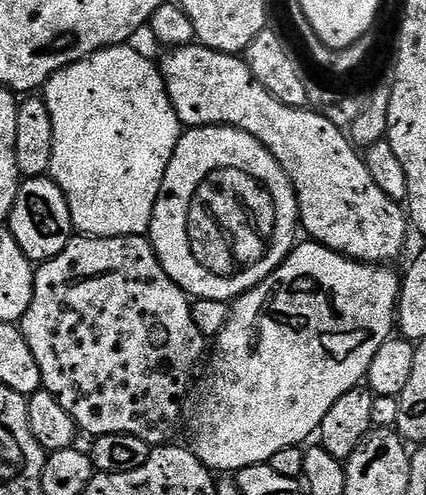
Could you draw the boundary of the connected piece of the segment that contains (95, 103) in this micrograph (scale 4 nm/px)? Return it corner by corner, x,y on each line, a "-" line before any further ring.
133,44
113,45
107,49
96,51
67,69
56,71
46,80
44,86
44,100
48,107
48,115
52,115
52,163
49,176
64,191
64,199
68,203
68,211
72,215
72,223
79,234
88,237
140,237
149,234
152,223
152,211
156,207
156,199
160,195
160,183
164,183
164,171
168,171
168,163
176,151
176,143
182,137
184,126
182,120
170,102
166,90
166,80
162,78
162,70
154,65

